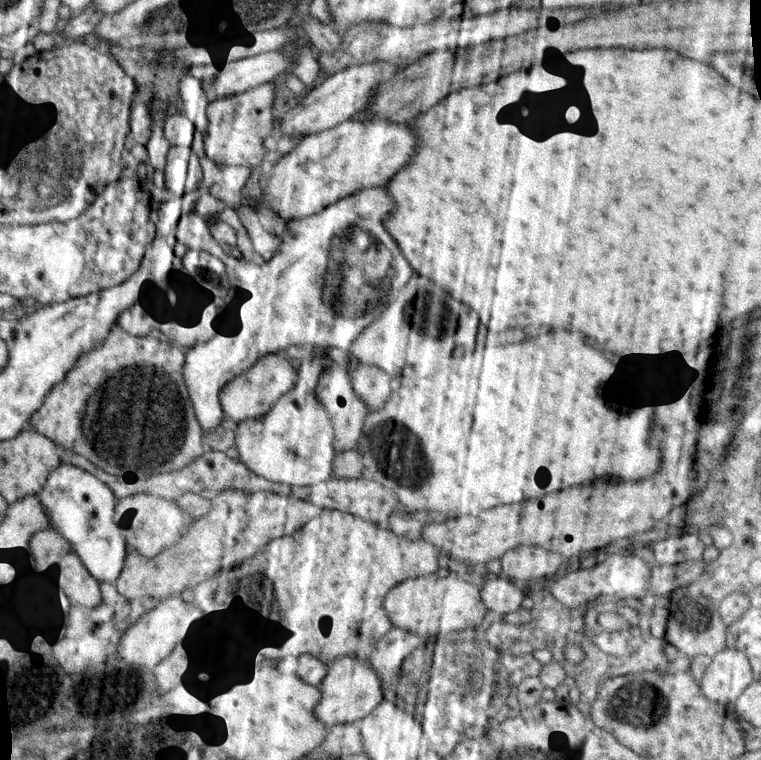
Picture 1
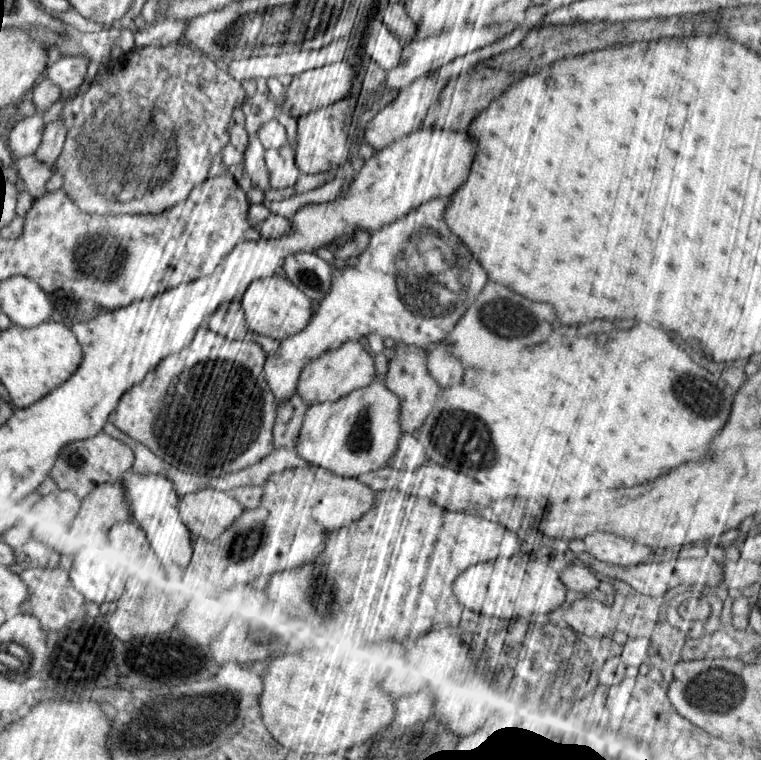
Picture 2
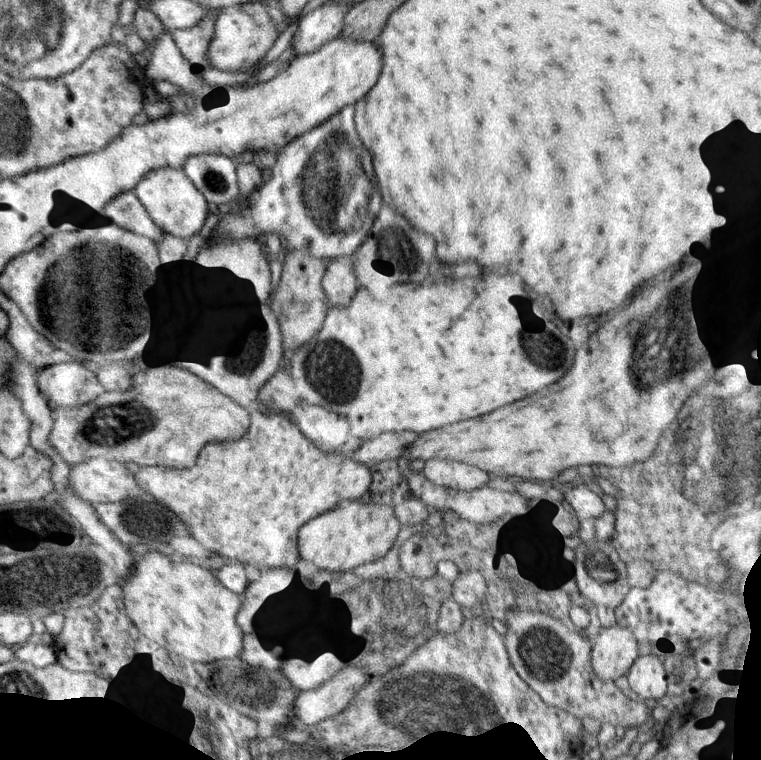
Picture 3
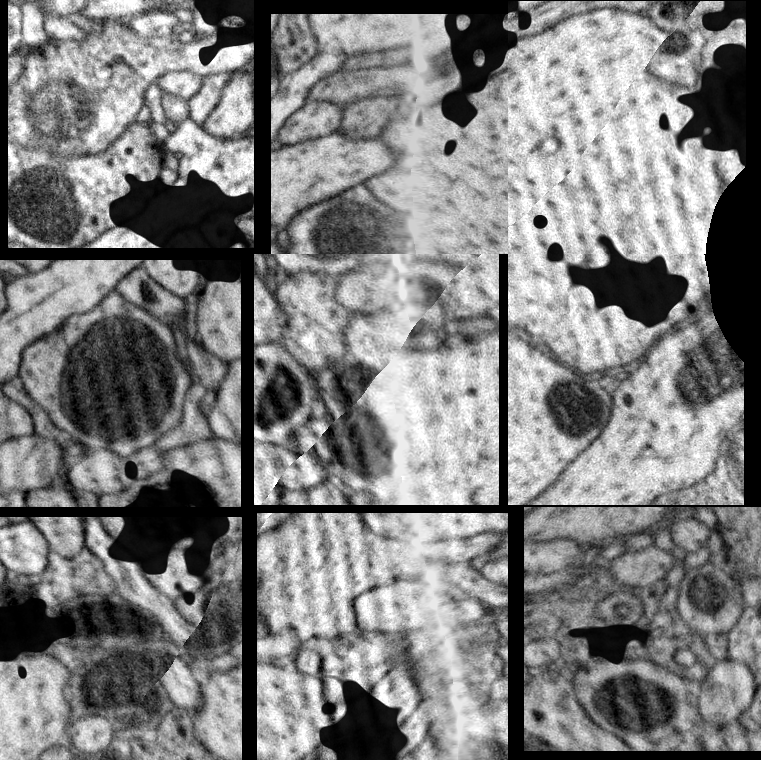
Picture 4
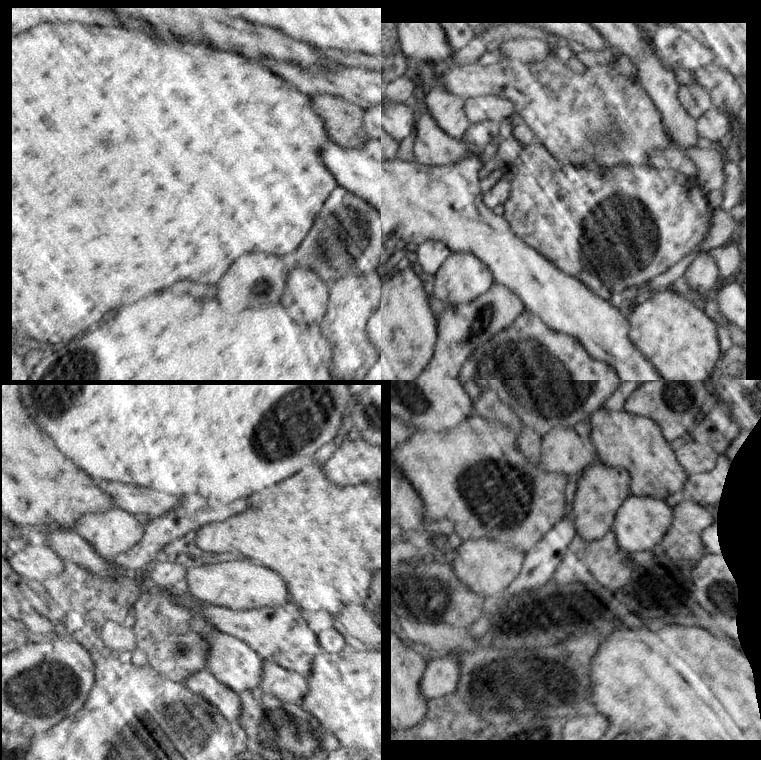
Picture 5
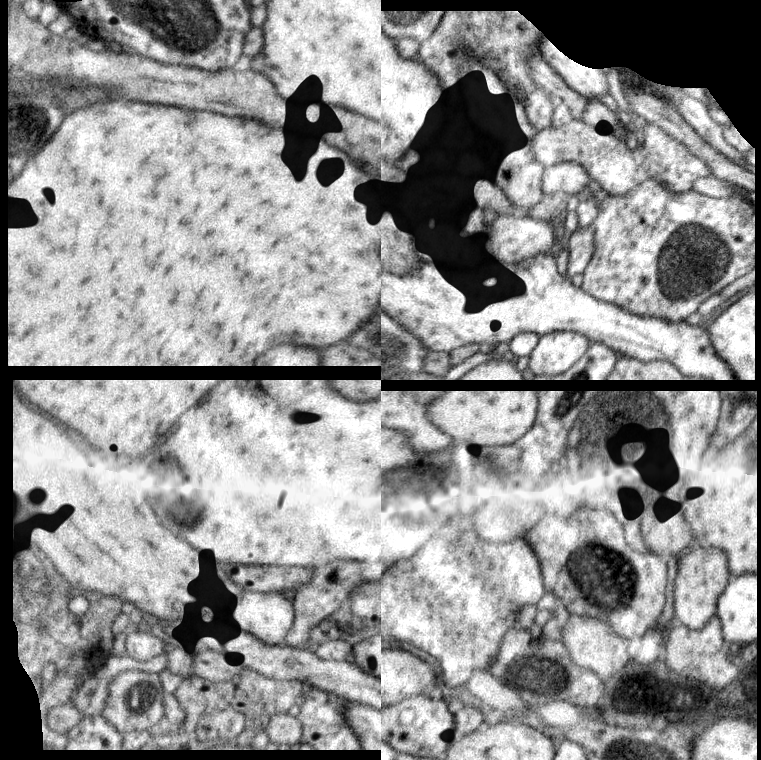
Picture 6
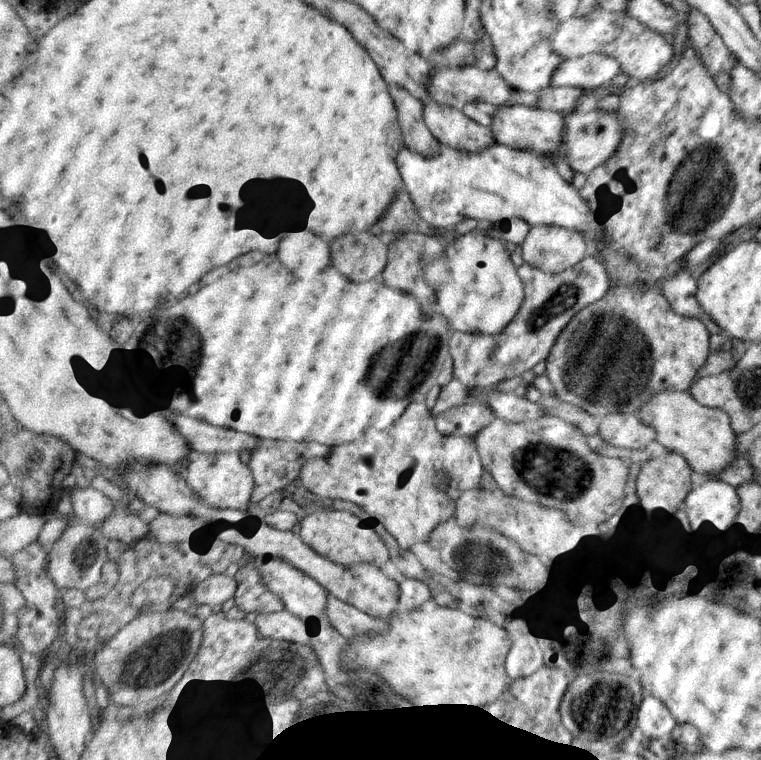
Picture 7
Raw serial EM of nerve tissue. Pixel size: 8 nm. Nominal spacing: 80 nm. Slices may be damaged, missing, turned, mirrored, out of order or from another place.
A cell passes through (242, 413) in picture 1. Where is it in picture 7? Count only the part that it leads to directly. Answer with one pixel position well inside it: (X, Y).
(479, 289)

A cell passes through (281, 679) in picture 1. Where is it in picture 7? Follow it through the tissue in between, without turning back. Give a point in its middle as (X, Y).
(455, 658)

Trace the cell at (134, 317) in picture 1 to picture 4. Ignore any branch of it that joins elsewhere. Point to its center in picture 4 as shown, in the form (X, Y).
(138, 288)

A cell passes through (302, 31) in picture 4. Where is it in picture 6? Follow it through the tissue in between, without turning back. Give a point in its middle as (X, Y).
(497, 18)

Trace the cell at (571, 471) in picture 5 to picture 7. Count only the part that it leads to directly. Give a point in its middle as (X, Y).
(621, 429)

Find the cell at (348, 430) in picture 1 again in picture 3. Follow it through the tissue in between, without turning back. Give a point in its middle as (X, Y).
(299, 305)

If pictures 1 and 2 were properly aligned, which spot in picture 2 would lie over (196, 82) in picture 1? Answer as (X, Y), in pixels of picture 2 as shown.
(289, 88)

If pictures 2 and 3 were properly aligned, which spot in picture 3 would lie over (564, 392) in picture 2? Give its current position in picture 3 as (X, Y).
(433, 335)

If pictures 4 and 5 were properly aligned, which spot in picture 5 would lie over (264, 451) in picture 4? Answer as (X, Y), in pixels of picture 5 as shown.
(417, 441)

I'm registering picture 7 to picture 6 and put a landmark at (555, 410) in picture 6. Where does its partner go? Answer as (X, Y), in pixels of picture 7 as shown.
(539, 311)

